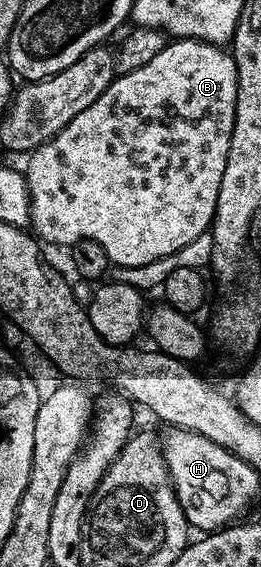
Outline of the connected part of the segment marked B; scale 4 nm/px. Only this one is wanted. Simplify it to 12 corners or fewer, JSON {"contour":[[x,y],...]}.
{"contour":[[169,41],[27,155],[41,243],[148,266],[209,233],[224,46]]}

